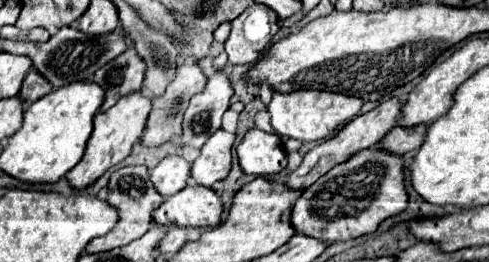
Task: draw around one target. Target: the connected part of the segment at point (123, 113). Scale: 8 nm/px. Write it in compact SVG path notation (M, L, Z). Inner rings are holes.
M140 91L122 97L114 107L110 107L106 113L98 113L94 117L94 131L88 139L84 157L80 159L80 163L70 169L68 183L74 189L84 189L88 185L92 185L98 177L102 177L110 167L118 165L120 161L124 161L132 149L132 145L142 137L144 133L144 125L146 125L146 117L150 113L152 101L148 97L144 97Z

